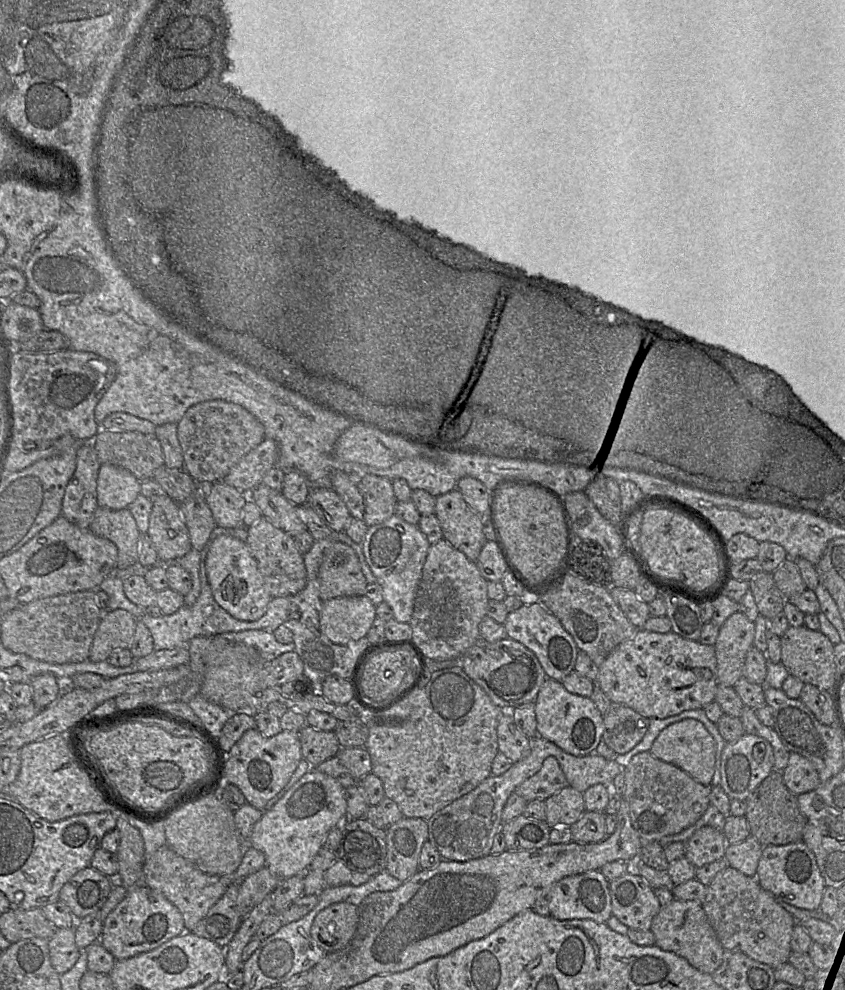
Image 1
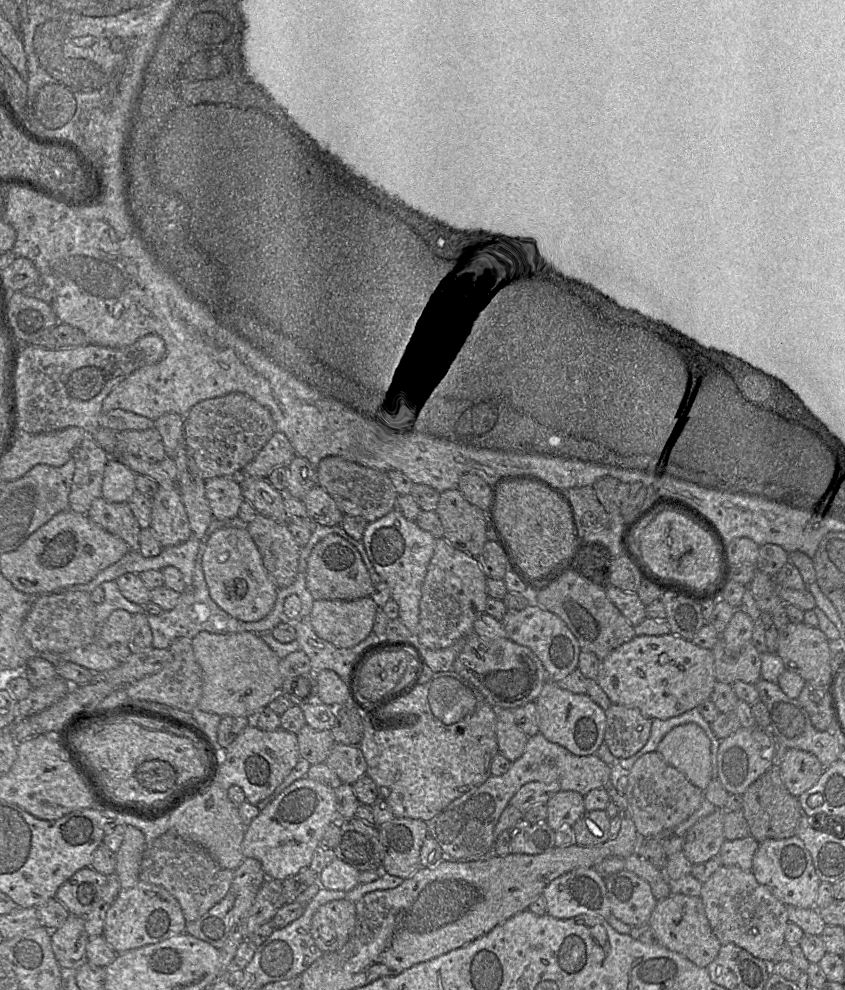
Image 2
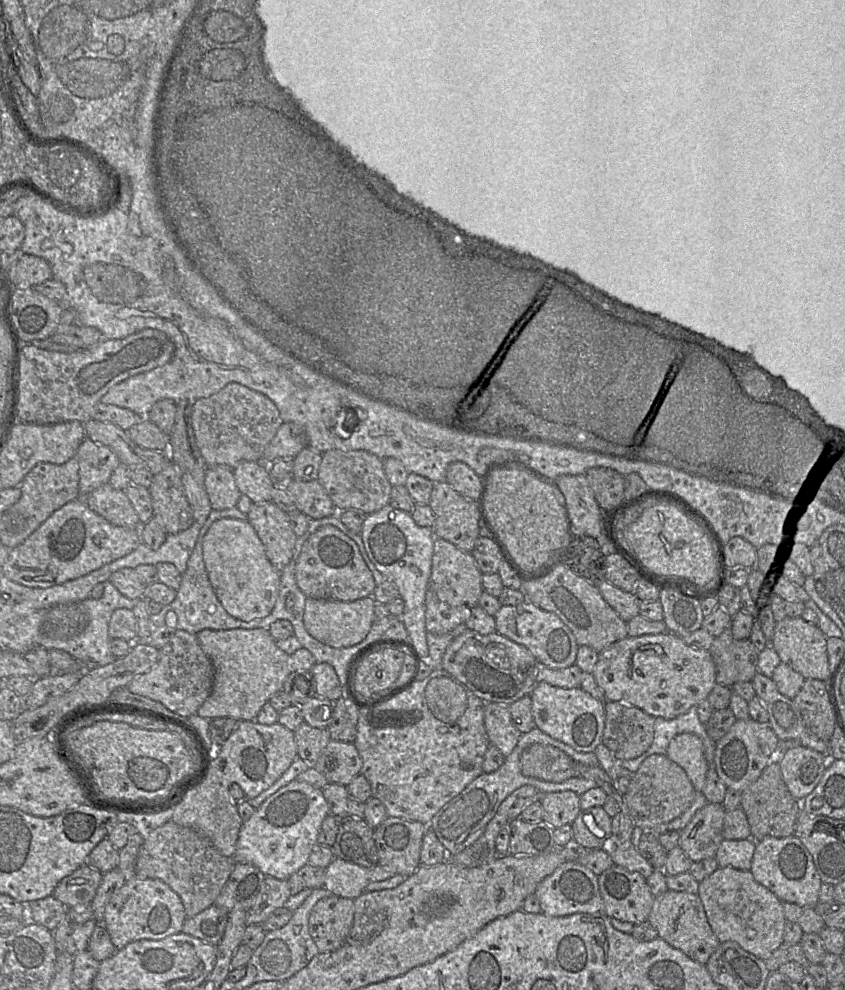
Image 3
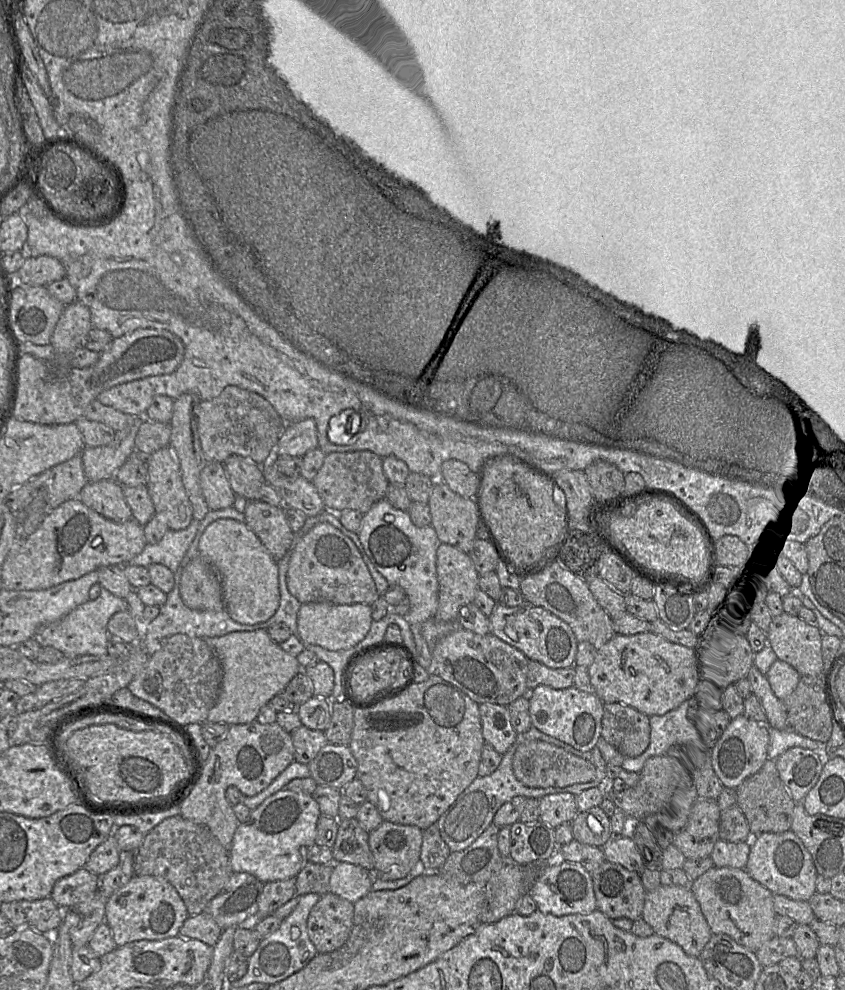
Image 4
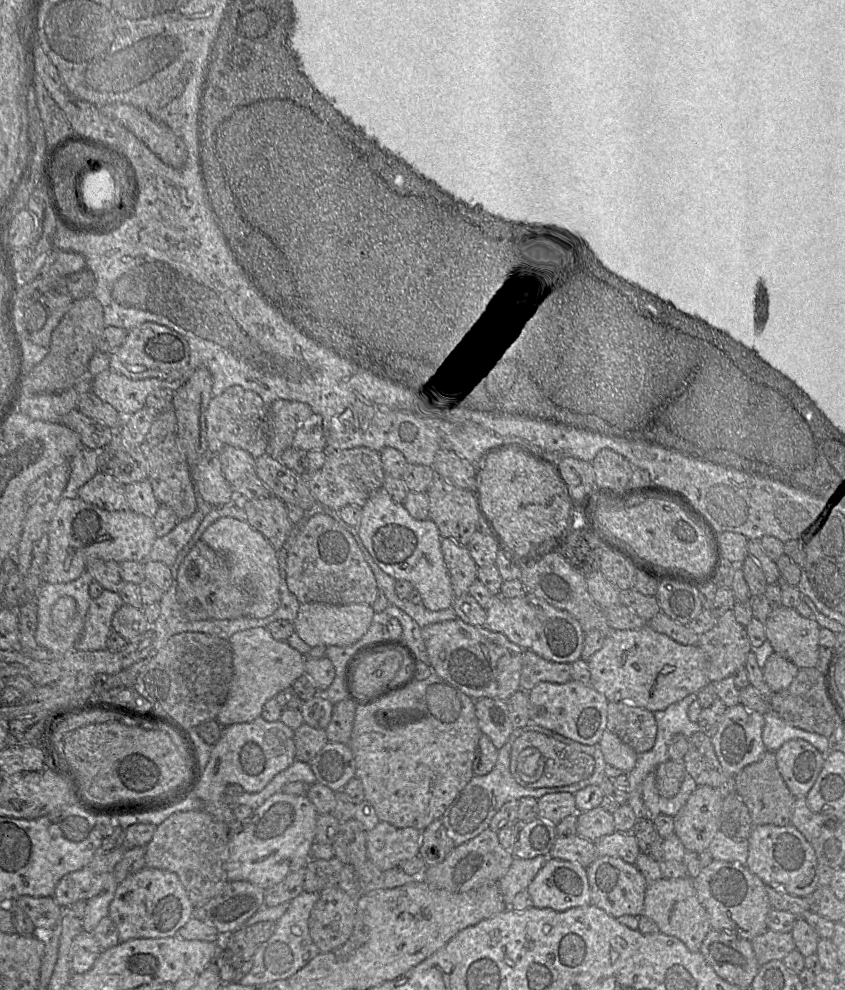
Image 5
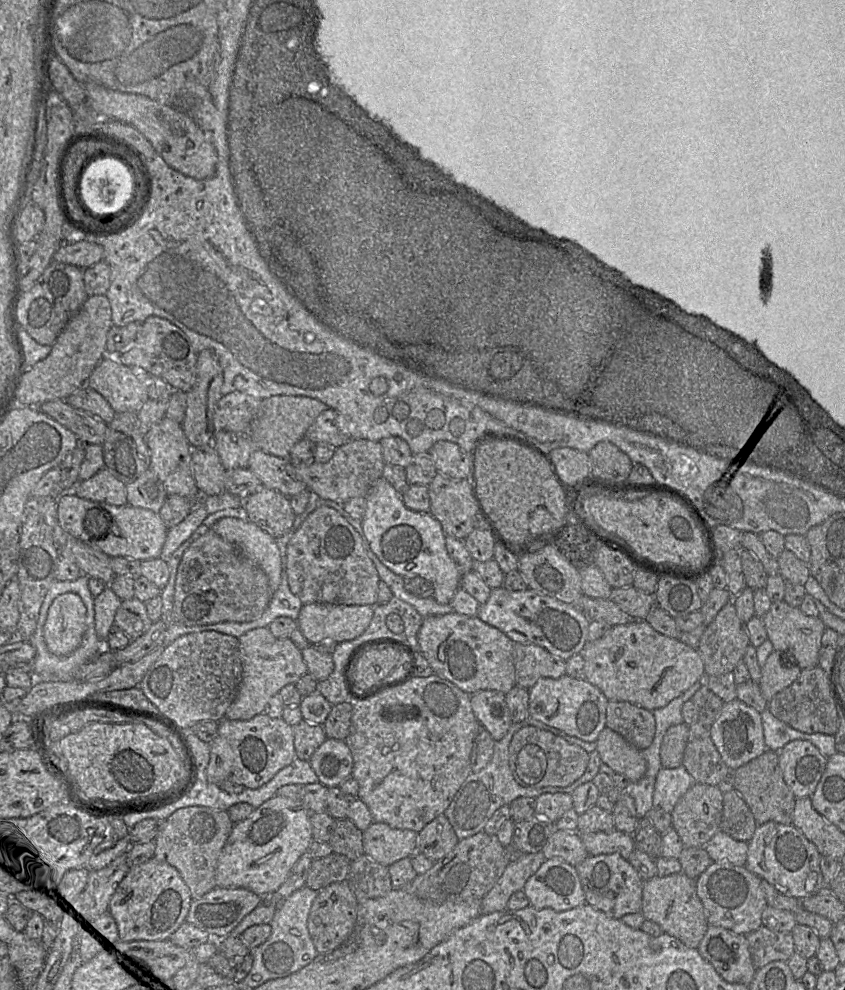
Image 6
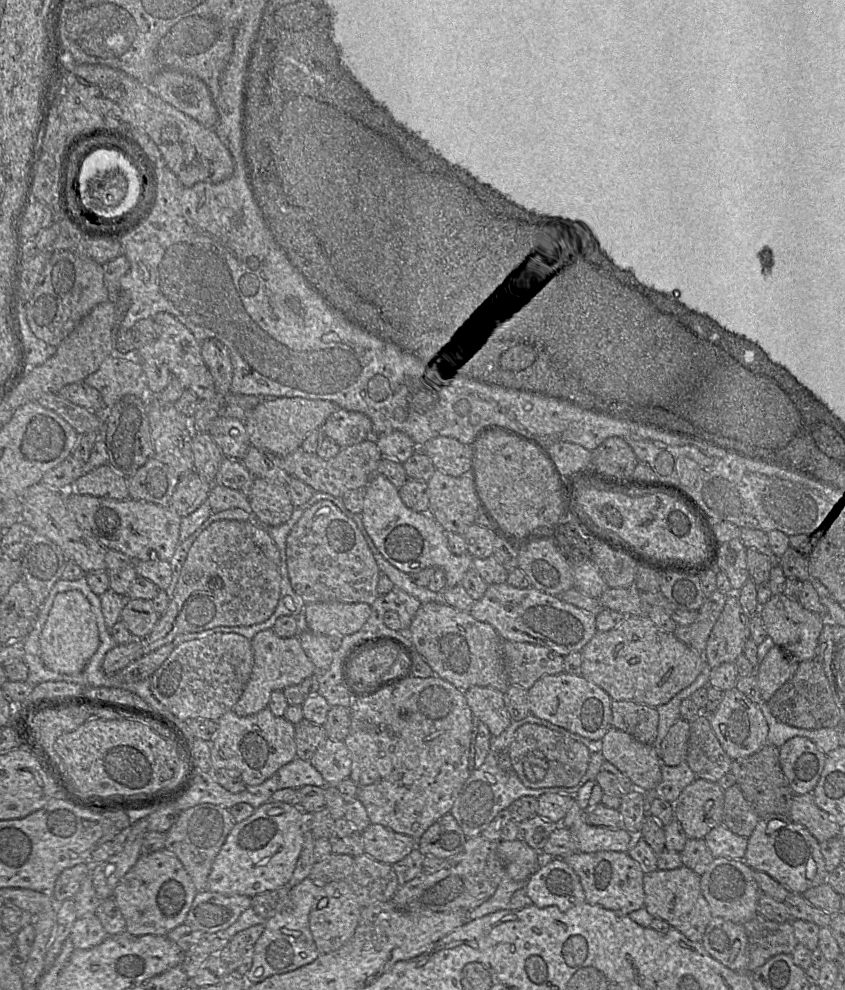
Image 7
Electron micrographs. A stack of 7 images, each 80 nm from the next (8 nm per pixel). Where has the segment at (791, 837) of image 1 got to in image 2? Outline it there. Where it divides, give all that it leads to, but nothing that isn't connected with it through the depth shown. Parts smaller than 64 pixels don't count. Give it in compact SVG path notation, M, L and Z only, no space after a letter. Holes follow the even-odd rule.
M776 763L750 784L742 794L742 812L748 823L750 835L758 842L765 839L785 839L796 835L797 826L803 815L797 797L785 787Z

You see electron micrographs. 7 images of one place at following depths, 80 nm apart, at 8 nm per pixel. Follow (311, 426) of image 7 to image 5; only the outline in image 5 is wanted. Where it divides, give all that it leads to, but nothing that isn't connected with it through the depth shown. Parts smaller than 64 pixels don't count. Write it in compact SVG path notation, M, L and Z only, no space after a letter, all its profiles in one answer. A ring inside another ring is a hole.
M280 399L270 406L270 431L268 453L279 457L292 448L296 431L313 413L311 407L303 402Z

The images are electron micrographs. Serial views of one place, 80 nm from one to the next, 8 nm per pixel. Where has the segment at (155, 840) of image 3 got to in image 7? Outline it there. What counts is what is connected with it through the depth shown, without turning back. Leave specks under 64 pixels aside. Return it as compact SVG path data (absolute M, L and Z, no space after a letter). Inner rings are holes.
M199 804L181 811L166 832L164 848L180 860L197 892L207 890L207 880L213 861L234 824L229 809L214 804Z

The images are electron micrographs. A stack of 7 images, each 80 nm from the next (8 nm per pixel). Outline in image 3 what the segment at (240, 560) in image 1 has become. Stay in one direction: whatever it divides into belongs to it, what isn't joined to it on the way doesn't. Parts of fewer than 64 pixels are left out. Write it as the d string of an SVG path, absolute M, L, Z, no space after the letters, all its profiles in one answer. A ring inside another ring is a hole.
M247 520L215 521L204 536L202 555L209 582L229 615L249 622L272 612L279 595L280 572L267 558L262 541Z

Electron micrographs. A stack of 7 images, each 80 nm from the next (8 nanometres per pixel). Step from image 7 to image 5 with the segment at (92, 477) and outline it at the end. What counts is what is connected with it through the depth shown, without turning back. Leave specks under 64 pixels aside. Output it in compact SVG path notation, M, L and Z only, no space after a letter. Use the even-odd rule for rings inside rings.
M100 470L77 491L77 496L86 503L107 511L130 510L125 485L118 482L106 470Z

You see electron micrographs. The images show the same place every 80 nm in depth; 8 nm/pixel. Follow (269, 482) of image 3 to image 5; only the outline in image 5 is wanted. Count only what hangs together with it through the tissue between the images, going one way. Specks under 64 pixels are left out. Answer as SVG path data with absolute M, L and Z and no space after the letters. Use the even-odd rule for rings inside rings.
M225 446L219 452L219 457L224 477L232 486L240 484L247 477L256 475L255 459L243 449Z

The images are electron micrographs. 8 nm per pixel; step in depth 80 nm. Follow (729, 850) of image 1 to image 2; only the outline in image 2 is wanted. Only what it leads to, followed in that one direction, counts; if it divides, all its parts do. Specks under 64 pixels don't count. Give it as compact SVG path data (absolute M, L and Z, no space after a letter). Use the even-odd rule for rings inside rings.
M750 834L742 839L725 840L718 857L724 866L752 871L752 861L759 842Z

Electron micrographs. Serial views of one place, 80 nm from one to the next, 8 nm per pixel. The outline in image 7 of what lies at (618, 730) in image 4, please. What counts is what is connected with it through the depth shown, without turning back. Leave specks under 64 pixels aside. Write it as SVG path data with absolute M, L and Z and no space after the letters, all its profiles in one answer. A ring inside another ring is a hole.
M633 701L611 702L612 726L626 732L643 744L653 745L659 716L656 707Z

